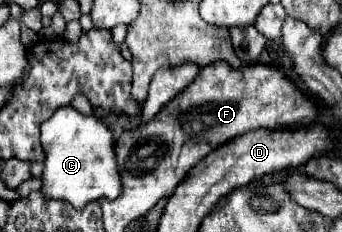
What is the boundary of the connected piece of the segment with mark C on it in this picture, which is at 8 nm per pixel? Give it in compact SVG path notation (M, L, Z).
M59 108L47 122L41 124L41 142L45 150L43 194L53 200L65 200L73 208L83 210L87 202L107 198L115 200L123 186L115 158L115 138L107 124L93 114L85 116L75 108Z

